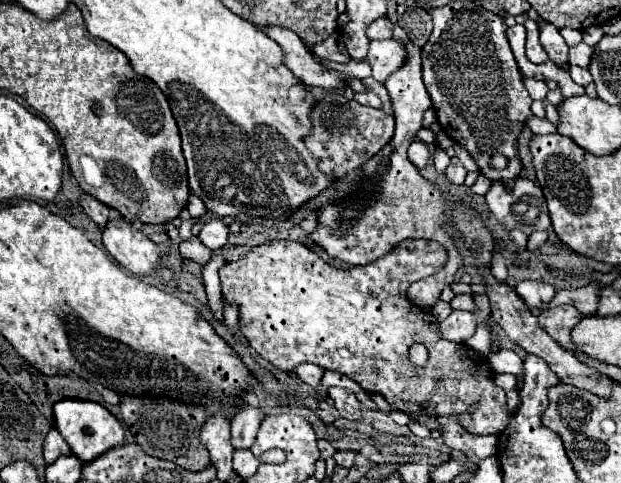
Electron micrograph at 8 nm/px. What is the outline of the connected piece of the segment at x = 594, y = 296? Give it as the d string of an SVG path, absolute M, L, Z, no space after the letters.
M590 283L578 290L561 290L555 294L550 304L546 304L546 308L569 303L585 316L595 313L599 303L599 285Z

